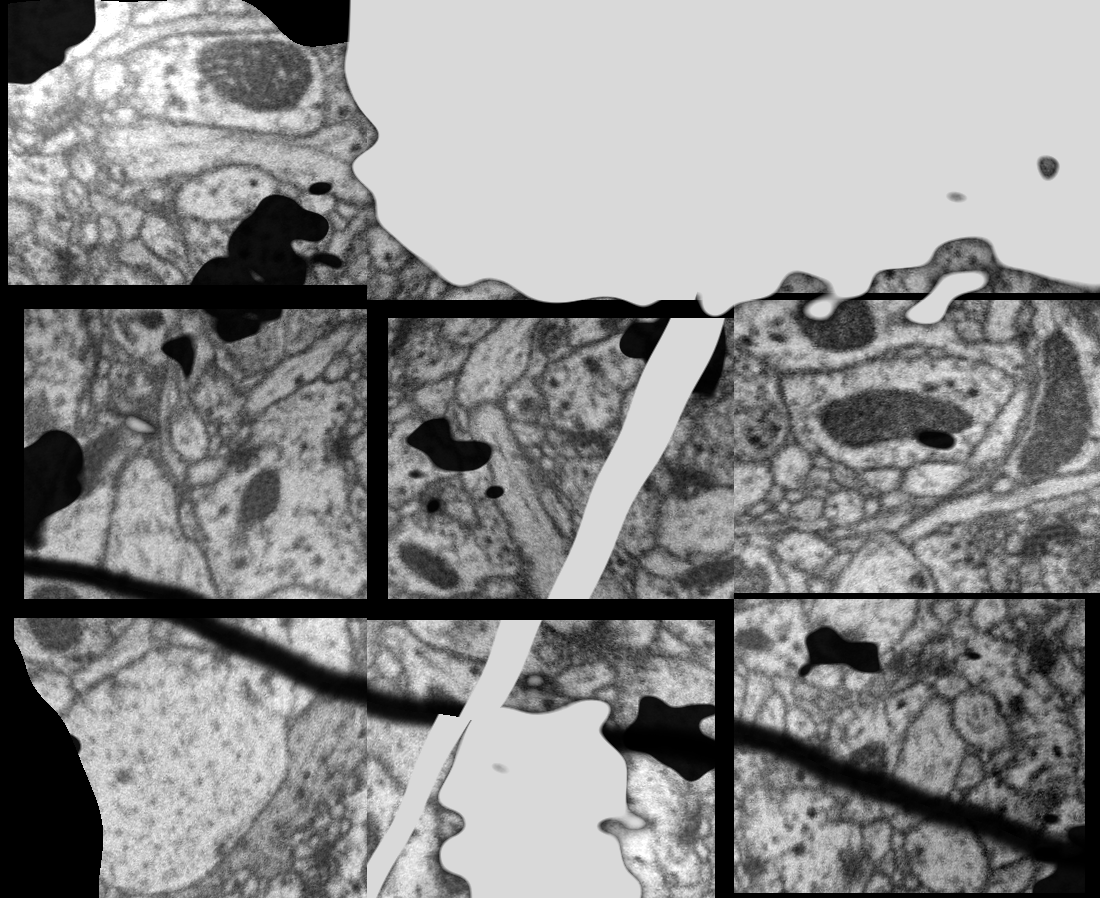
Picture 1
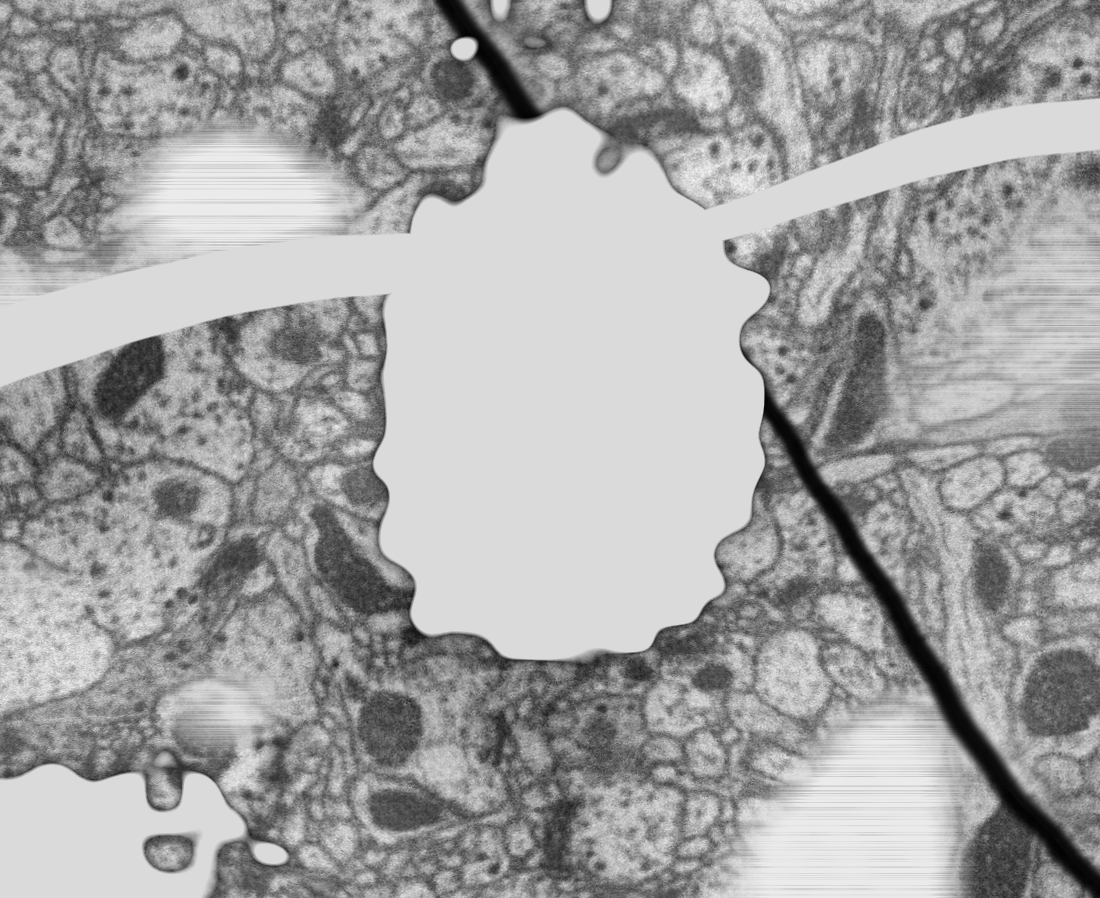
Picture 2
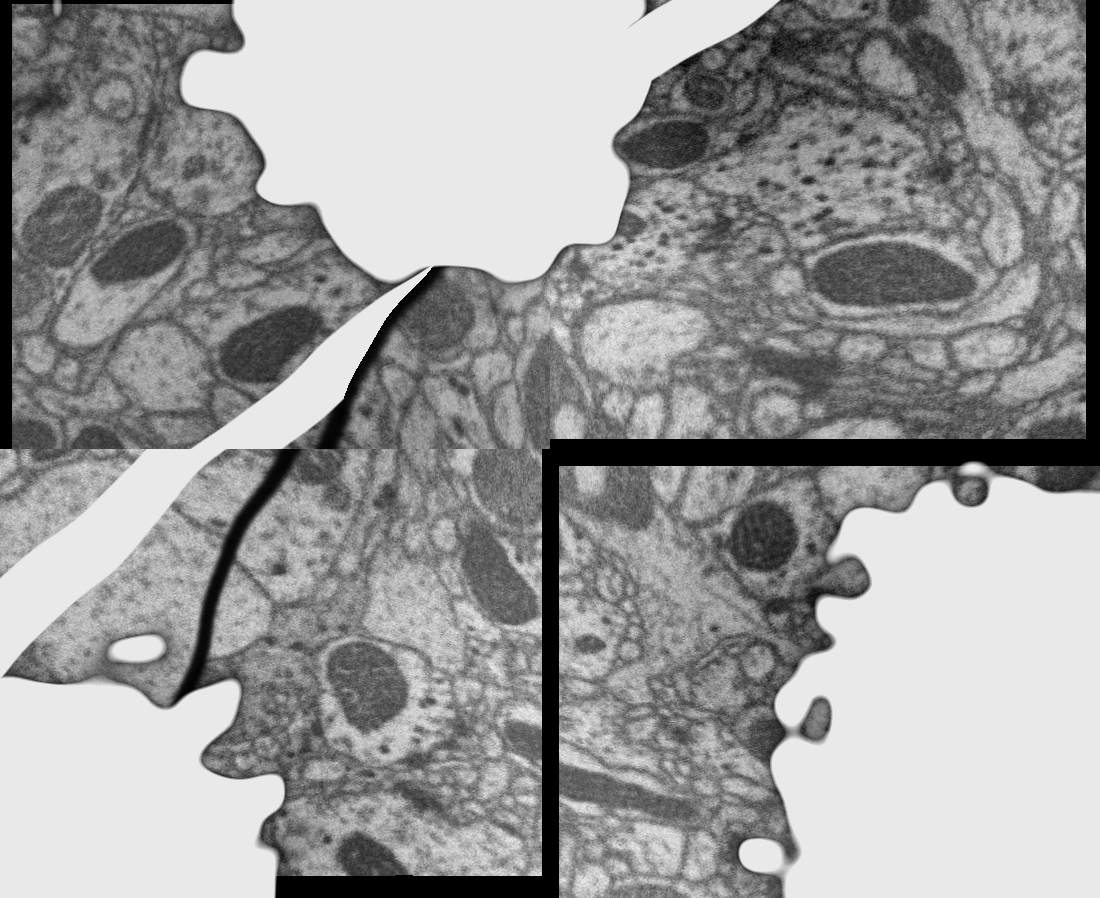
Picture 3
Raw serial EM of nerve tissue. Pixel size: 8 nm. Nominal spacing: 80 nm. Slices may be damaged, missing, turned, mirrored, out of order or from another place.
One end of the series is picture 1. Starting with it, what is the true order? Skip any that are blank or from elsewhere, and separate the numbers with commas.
1, 2, 3

